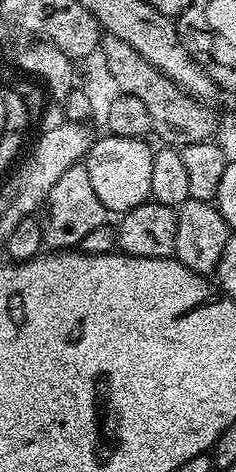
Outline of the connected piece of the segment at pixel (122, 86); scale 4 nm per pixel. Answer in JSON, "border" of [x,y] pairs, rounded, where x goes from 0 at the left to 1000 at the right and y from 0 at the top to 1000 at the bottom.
{"border":[[[441,74],[428,85],[428,112],[436,136],[470,159],[470,169],[492,178],[508,197],[555,197],[593,210],[631,233],[640,252],[640,280],[674,286],[695,307],[771,309],[869,301],[907,290],[907,280],[928,271],[928,254],[890,218],[818,208],[784,191],[767,191],[682,148],[665,148],[564,97],[513,89],[513,81]]]}

